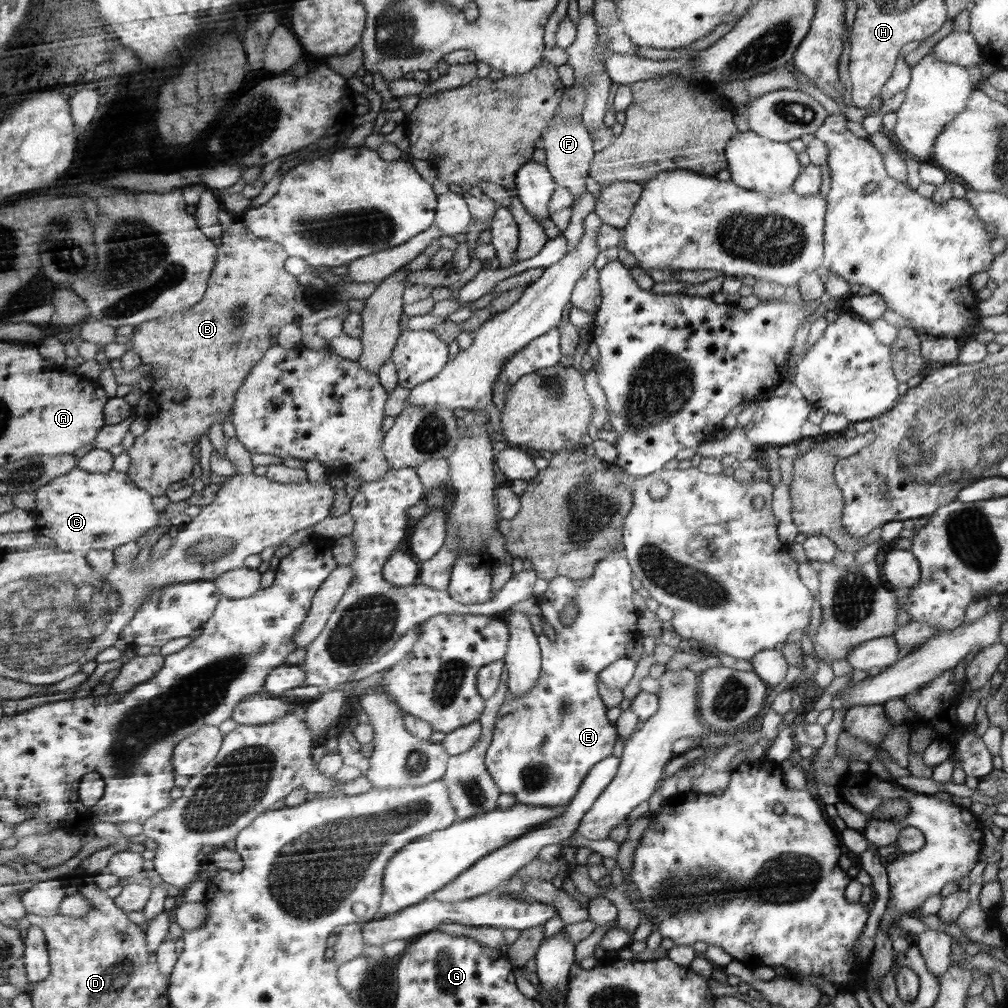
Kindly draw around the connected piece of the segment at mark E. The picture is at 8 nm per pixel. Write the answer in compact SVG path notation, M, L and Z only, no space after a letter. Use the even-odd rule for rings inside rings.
M604 558L600 563L596 565L596 569L593 571L593 577L576 583L576 580L570 580L565 576L558 576L549 581L549 587L547 591L538 596L539 607L541 608L541 617L553 626L556 634L556 640L550 641L547 635L542 634L539 637L541 646L541 677L534 685L534 689L530 690L530 693L526 693L523 698L511 698L505 700L502 709L498 711L498 717L496 717L496 725L494 726L493 737L488 746L485 754L485 765L488 772L492 775L493 780L496 782L496 786L500 788L501 794L508 794L512 798L516 798L518 803L532 805L532 806L545 806L548 808L554 807L566 807L567 804L574 799L577 795L584 777L592 770L592 767L598 762L612 756L614 752L614 744L618 740L618 734L616 734L616 726L606 718L606 708L604 704L600 702L600 690L598 690L598 674L605 671L612 664L617 663L619 659L625 658L626 644L630 642L630 638L634 636L636 632L636 620L638 620L638 614L636 614L636 608L632 604L632 570L626 558ZM572 603L578 607L578 616L574 619L572 624L565 624L561 620L561 614L563 610Z

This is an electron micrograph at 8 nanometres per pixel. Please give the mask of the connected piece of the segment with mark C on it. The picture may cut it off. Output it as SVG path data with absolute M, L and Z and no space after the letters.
M74 467L35 490L36 506L30 514L36 521L38 535L56 541L64 552L88 555L94 550L116 550L131 540L138 540L159 525L159 511L152 495L138 488L126 473L112 469L106 473L86 472Z

